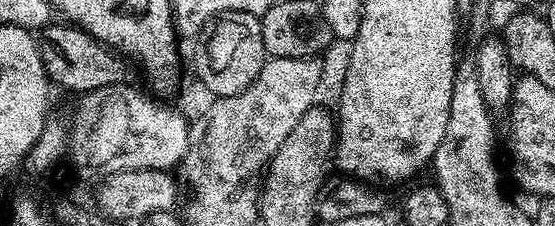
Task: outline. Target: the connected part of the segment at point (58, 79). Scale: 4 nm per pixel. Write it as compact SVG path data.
M51 24L48 29L50 41L58 48L58 53L47 52L44 57L46 75L57 88L59 85L62 89L71 89L72 92L78 93L77 95L85 95L100 87L120 85L127 80L126 69L122 66L123 58L115 50L80 28L61 24Z

